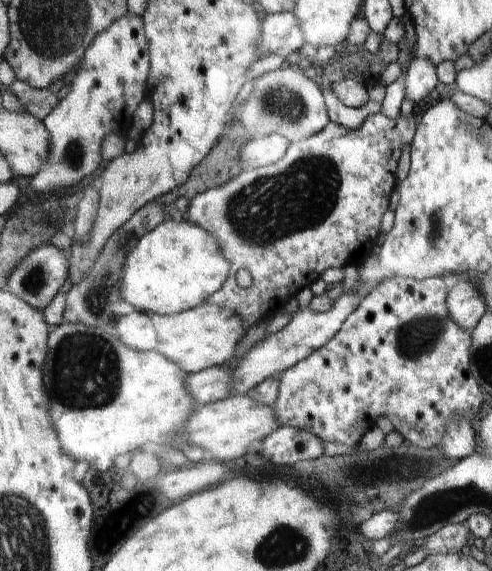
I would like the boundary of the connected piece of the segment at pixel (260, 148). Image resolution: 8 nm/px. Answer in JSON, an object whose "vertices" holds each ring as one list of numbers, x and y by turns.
{"vertices":[[280,134,258,137,241,150,241,162,246,163,248,169,272,165,283,158,290,144,289,139]]}

